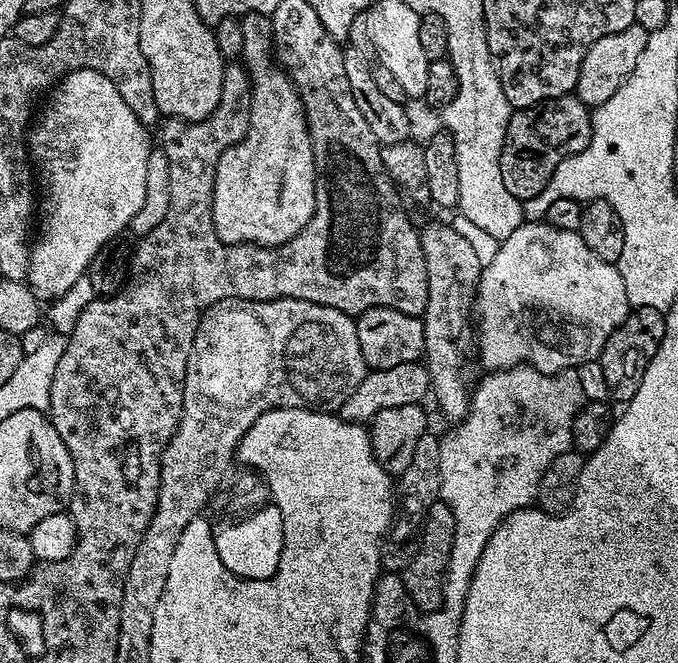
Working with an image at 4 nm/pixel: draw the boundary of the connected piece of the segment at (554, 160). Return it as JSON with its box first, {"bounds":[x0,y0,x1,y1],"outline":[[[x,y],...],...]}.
{"bounds":[502,94,592,202],"outline":[[[574,94],[560,96],[557,100],[545,100],[543,104],[535,104],[529,108],[515,109],[512,117],[508,119],[508,129],[502,146],[502,183],[506,185],[506,190],[510,190],[510,194],[514,194],[514,198],[529,202],[528,200],[534,199],[547,184],[553,183],[552,175],[554,170],[558,170],[558,162],[575,152],[586,150],[591,137],[592,112],[589,105],[583,104]]]}

